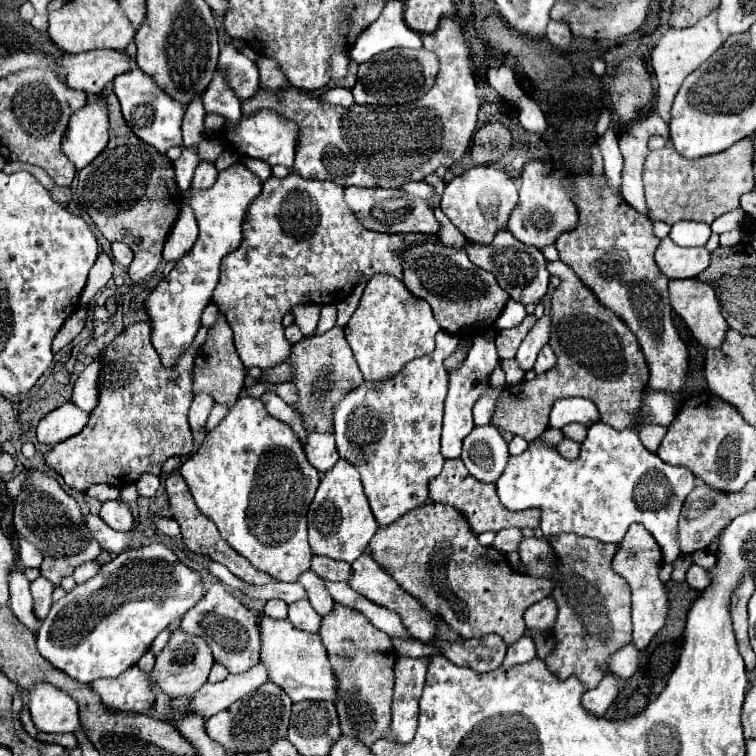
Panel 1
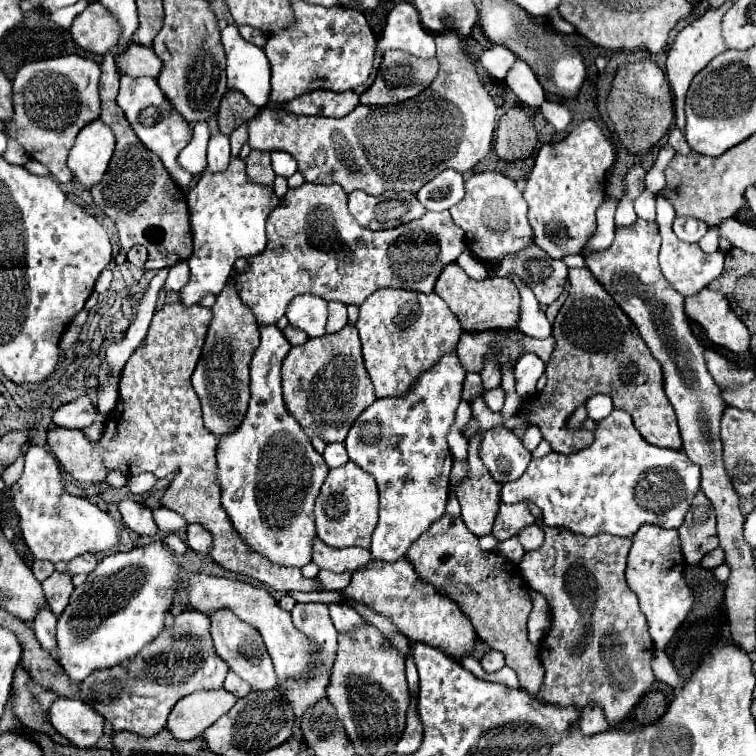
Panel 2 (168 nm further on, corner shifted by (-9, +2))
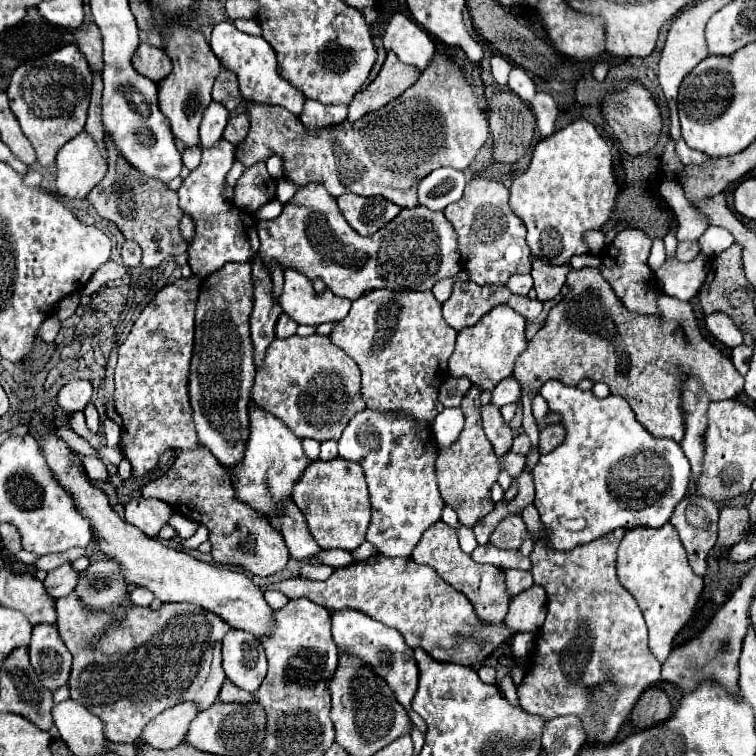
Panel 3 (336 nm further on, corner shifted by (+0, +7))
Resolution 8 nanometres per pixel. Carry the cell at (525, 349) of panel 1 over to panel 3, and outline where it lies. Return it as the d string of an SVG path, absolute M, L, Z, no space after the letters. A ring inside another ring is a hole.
M510 376L510 378L504 378L492 390L492 404L496 404L500 408L500 406L506 406L510 402L516 402L520 396L522 396L522 386L514 376Z

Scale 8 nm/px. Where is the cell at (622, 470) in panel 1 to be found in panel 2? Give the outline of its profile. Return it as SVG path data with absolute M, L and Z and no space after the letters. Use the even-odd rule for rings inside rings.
M613 409L605 419L597 423L593 435L593 443L573 455L549 453L541 459L533 459L527 471L517 481L503 485L501 501L515 503L527 499L541 509L545 525L565 527L585 537L593 537L599 533L631 537L645 523L659 525L663 529L677 529L683 523L683 517L695 493L699 491L699 465L687 459L687 455L681 451L649 445L635 429L633 419L631 415L627 415L627 411Z

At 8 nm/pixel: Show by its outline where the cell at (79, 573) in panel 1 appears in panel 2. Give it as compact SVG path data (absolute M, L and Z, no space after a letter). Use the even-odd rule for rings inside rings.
M85 553L85 555L79 555L79 557L71 559L67 563L67 569L69 569L71 575L77 575L77 573L89 575L95 569L95 565L97 565L97 557L93 553Z

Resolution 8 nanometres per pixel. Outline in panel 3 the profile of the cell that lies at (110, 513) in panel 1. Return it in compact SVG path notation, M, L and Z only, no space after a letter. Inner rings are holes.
M132 498L124 506L124 518L132 526L138 526L146 536L156 538L158 530L168 522L174 508L156 500L156 498Z

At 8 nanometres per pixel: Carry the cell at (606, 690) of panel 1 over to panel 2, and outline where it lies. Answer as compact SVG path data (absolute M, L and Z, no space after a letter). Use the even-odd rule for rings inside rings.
M587 705L581 711L581 717L575 725L581 729L583 735L595 735L595 733L603 733L609 729L607 719L603 715L603 709L599 705Z

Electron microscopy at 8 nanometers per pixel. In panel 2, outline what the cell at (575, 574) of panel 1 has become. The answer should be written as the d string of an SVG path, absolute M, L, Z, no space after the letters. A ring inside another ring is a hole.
M543 525L543 531L545 531L545 543L531 551L531 553L525 553L521 565L519 565L519 571L523 573L523 579L527 581L527 585L533 589L533 591L539 591L549 607L551 607L551 629L547 633L547 637L543 639L543 647L539 645L539 659L545 667L545 681L543 681L543 687L541 687L541 701L547 703L547 705L559 705L559 707L575 707L575 709L583 709L585 705L599 705L603 707L605 711L605 717L609 721L609 727L615 727L617 723L621 723L629 713L631 709L639 703L639 699L651 689L651 685L657 681L655 675L653 675L653 669L651 669L651 659L653 659L653 641L649 637L649 631L647 631L647 621L645 621L645 615L641 613L639 609L639 603L637 603L637 595L629 589L629 585L625 583L625 563L627 563L627 553L631 549L631 537L579 537L567 529L551 529L549 525Z

